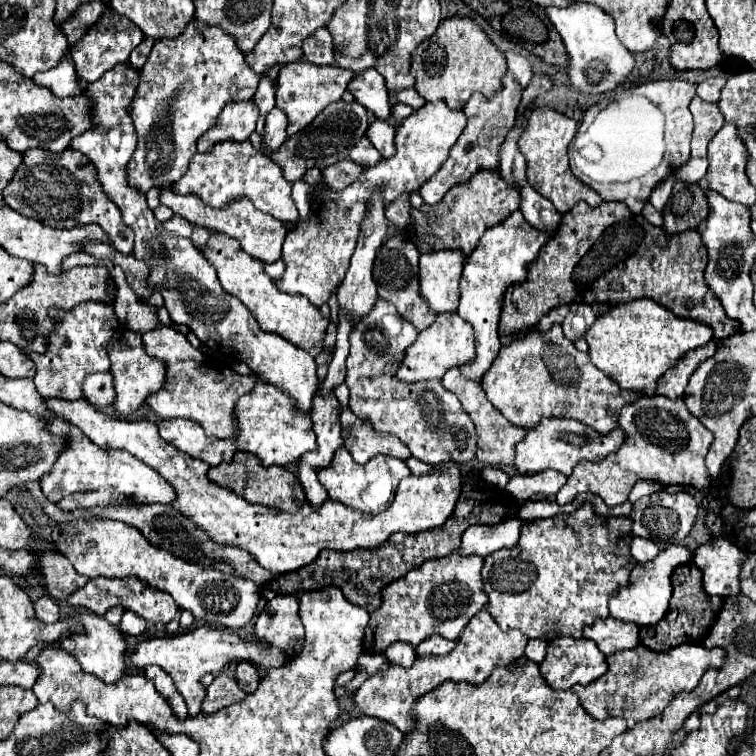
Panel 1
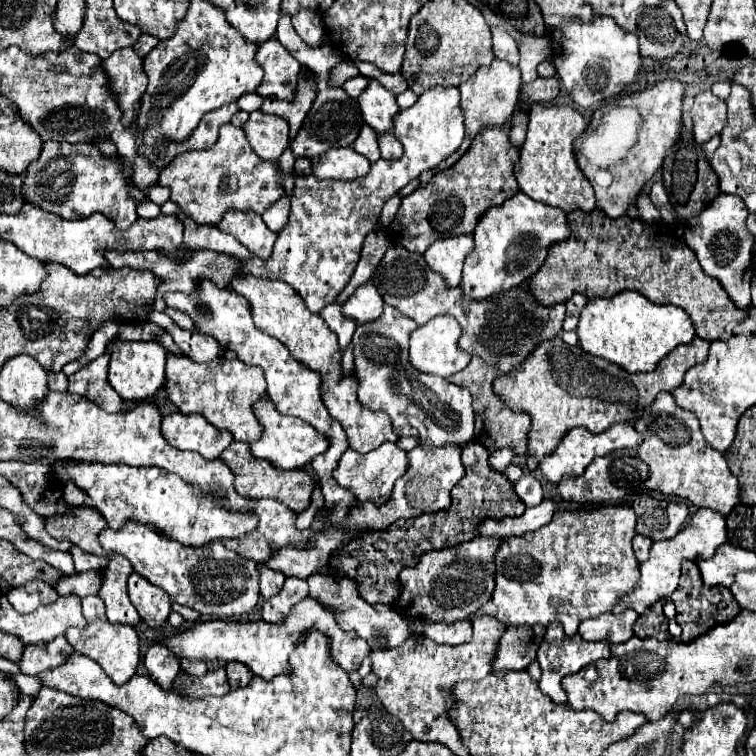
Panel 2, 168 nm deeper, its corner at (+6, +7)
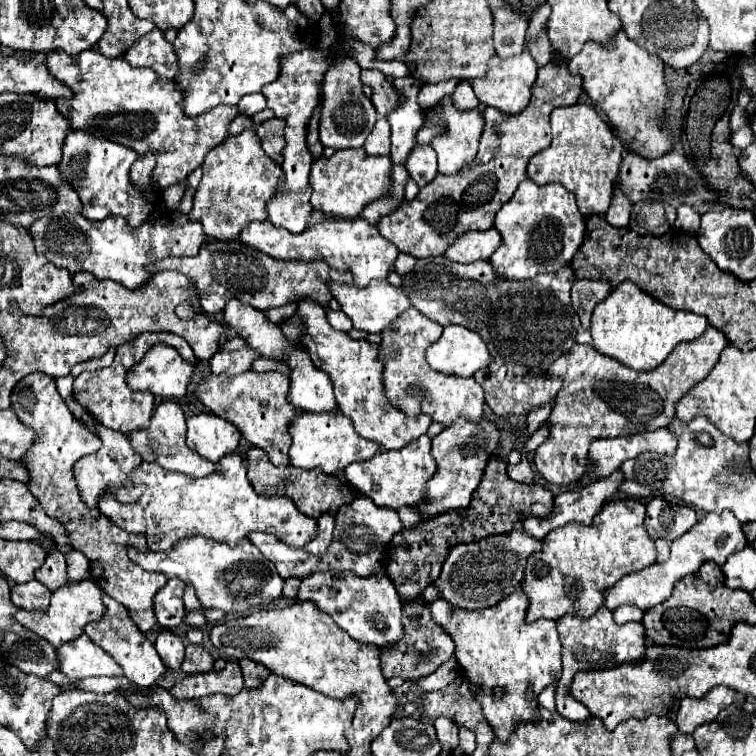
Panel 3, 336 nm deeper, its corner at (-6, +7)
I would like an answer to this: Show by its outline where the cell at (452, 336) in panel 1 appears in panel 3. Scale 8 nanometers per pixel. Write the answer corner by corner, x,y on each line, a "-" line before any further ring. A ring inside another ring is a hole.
460,325
444,327
442,337
428,347
426,359
432,369
456,377
472,377
492,361
484,339

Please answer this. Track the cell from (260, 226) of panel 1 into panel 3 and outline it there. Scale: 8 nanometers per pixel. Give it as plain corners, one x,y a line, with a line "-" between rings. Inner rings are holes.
356,219
348,223
346,221
324,221
324,223
312,225
300,235
268,225
268,221
260,221
260,223
254,221
248,229
244,229
244,233
240,233
240,241
260,249
262,253
274,259
282,259
282,261
322,259
336,271
350,271
356,287
366,287
372,279
388,279
388,273
392,271
392,265
400,253
396,245
380,237
378,229
368,225
366,219

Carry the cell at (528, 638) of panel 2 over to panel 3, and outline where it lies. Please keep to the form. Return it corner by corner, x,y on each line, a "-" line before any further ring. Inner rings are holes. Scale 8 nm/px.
514,591
504,601
488,609
466,611
452,609
448,601
436,599
430,605
434,621
444,627
444,631
456,643
456,661
460,663
464,675
470,681
476,701
482,705
482,713
496,739
508,741
518,723
538,719
538,703
528,699
528,689
538,697
548,685
556,683
562,673
560,663
560,641
554,621
540,619
536,623
526,621
528,597
524,591
-
494,689
504,689
500,697
494,695

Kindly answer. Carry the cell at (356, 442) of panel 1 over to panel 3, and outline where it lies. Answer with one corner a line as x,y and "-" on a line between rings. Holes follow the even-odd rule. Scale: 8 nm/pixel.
298,301
296,315
300,315
306,323
306,331
304,331
306,337
302,339
302,345
306,347
314,365
326,375
330,375
338,409
352,419
354,429
360,435
380,443
384,449
400,449
408,441
414,441
416,437
426,433
426,429
432,423
430,415
410,417
388,401
382,383
384,361
378,355
380,353
378,345
368,341
356,341
348,333
340,333
332,329
332,325
328,325
324,307
316,301

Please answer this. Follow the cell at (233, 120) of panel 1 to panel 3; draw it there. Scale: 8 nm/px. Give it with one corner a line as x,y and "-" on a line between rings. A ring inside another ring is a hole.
90,49
78,55
50,53
48,71
74,91
74,99
58,99
58,109
70,119
72,129
90,131
134,149
138,155
152,153
162,159
154,177
160,189
166,189
186,179
196,167
202,165
208,151
228,137
228,127
238,115
232,105
216,105
196,117
188,117
182,105
184,89
174,79
162,79
152,69
132,67
122,57
108,59

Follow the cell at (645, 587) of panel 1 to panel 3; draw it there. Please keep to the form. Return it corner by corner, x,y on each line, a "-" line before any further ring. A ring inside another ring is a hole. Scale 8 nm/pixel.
724,511
720,515
708,513
688,533
684,533
684,537
676,537
676,541
672,541
672,553
664,563
652,563
646,569
640,569
636,573
630,573
628,577
622,577
610,589
604,589
604,605
610,611
614,611
618,605
630,603
630,605
640,607
642,611
648,611
672,595
676,581
680,581
682,577
686,577
690,573
696,573
700,569
700,565
704,565
706,561
716,561
718,565
724,565
724,561
732,553
744,549
746,545
748,545
748,541
740,529
740,521
730,511

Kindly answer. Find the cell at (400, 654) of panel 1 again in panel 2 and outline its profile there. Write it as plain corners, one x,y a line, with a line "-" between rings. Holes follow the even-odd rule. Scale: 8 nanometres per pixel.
310,575
308,579
310,585
310,597
320,599
320,603
332,607
336,611
336,621
344,631
356,631
356,635
360,635
362,639
368,641
370,649
394,649
400,647
408,637
410,637
410,627
408,621
404,621
404,617
400,617
400,613
396,613
396,609
392,611
390,605
368,605
364,603
364,599
356,593
356,587
352,585
352,581
332,581
332,577
328,575

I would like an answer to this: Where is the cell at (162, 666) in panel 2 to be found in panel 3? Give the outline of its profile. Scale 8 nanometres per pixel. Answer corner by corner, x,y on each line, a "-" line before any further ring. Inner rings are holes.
162,629
156,637
156,651
168,669
180,669
184,661
184,643
176,633
172,633
170,629

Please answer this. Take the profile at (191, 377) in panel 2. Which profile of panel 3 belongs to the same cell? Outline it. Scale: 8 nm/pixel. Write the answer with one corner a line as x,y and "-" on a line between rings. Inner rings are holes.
246,371
232,377
210,375
198,385
196,395
214,415
232,421
252,445
260,447
268,455
268,459
274,465
288,467
290,465
288,449
292,445
288,425
292,425
292,421
302,413
302,409
296,409
288,401
288,389
290,389
290,379
278,371
270,373

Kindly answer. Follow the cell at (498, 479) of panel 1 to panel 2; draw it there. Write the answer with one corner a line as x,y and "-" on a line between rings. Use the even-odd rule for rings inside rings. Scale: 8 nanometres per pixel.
496,449
490,453
490,467
494,471
504,471
504,467
512,463
512,457
514,453
510,449

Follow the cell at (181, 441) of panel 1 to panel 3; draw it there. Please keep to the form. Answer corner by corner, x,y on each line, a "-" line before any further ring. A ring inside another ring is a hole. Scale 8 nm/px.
200,413
188,419
186,445
208,461
218,461
238,449
240,431
226,419
212,413

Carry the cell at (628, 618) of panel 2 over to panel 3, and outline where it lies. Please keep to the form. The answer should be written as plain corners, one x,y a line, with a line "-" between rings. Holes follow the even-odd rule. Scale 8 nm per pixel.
620,605
618,609
614,609
614,621
616,623
628,623
628,621
642,621
642,609
638,609
636,605

